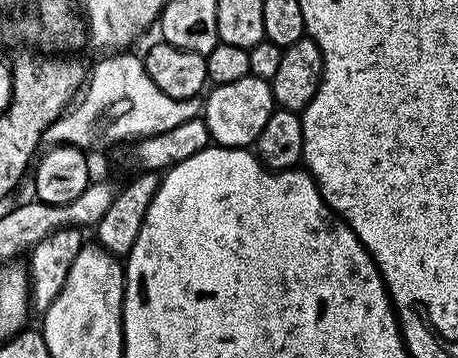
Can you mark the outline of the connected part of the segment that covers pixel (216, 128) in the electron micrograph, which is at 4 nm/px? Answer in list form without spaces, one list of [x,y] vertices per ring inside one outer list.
[[[249,74],[246,78],[238,78],[238,82],[217,84],[211,90],[212,93],[207,93],[208,101],[205,99],[202,104],[202,118],[208,127],[211,143],[221,148],[255,145],[258,134],[262,134],[262,126],[266,126],[274,110],[271,83]]]

